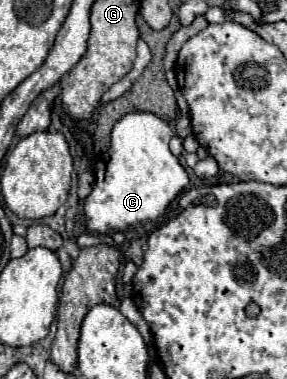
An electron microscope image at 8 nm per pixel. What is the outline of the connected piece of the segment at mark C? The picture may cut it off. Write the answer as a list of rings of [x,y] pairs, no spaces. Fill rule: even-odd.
[[[135,111],[119,119],[111,133],[111,149],[102,154],[105,169],[95,169],[95,183],[85,199],[89,231],[111,233],[135,223],[159,219],[169,203],[189,185],[189,175],[169,151],[173,129],[153,113]]]

